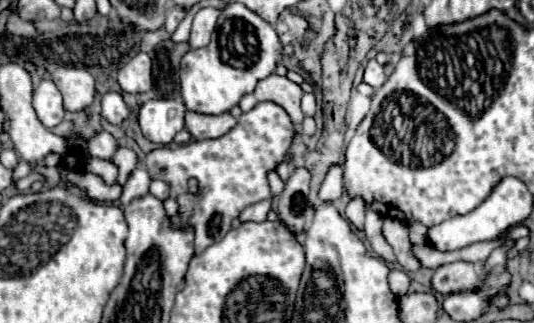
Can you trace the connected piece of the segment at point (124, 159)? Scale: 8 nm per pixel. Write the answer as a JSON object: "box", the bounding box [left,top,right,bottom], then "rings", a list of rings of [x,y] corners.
{"box":[113,147,139,185],"rings":[[[119,147],[119,149],[115,151],[113,163],[119,167],[119,185],[125,185],[125,181],[127,181],[129,175],[131,175],[131,171],[139,165],[135,151],[131,151],[131,149],[127,149],[127,147]]]}

